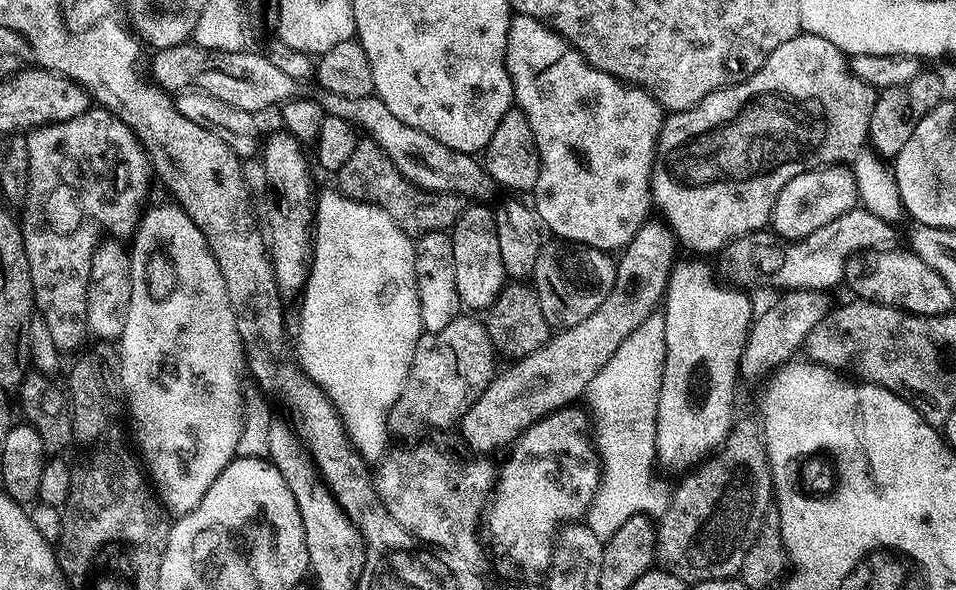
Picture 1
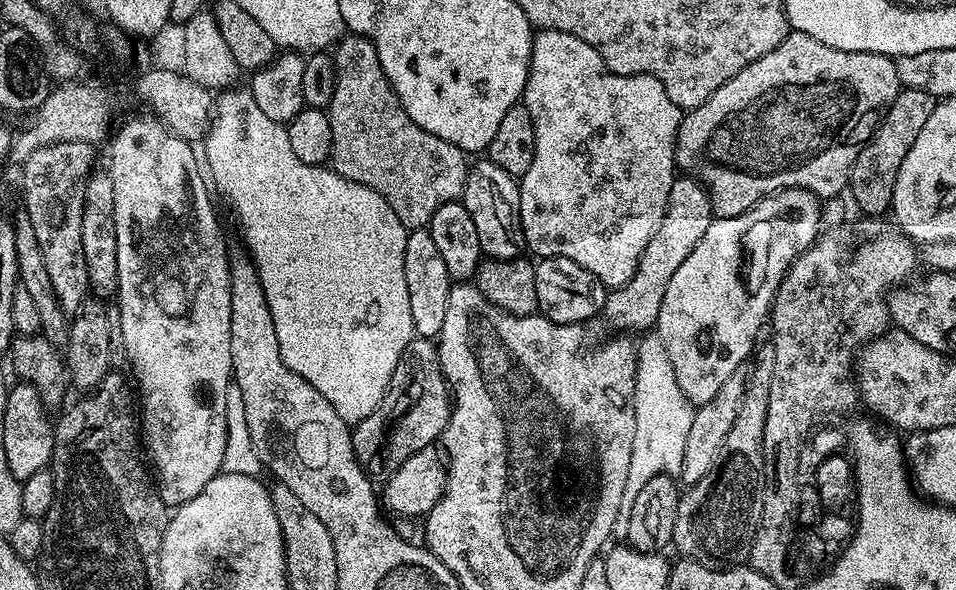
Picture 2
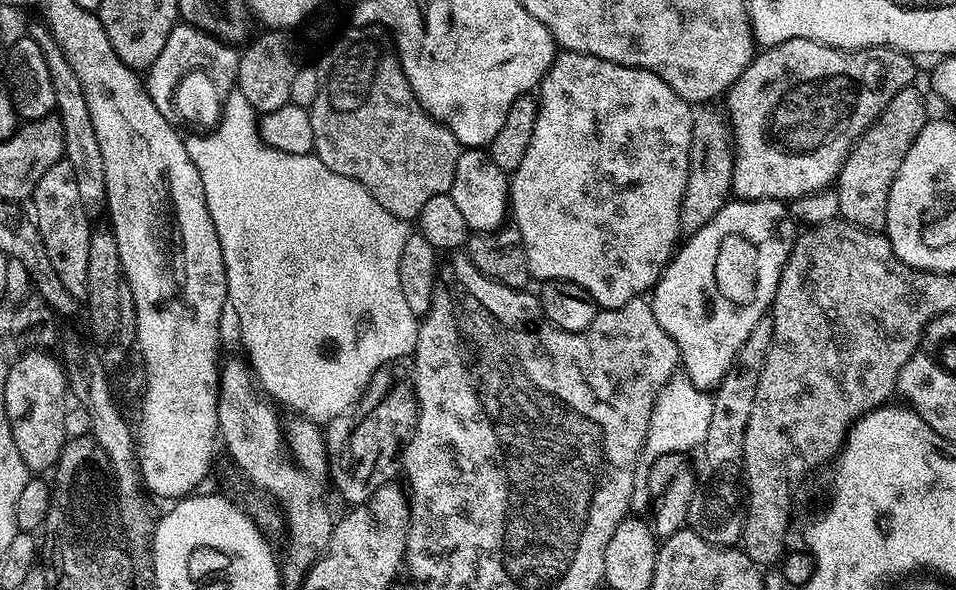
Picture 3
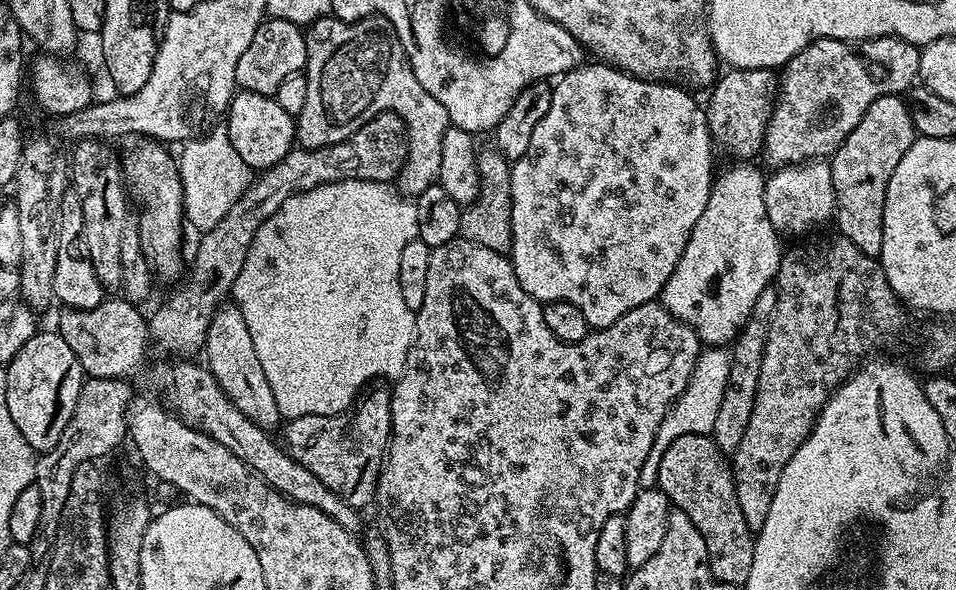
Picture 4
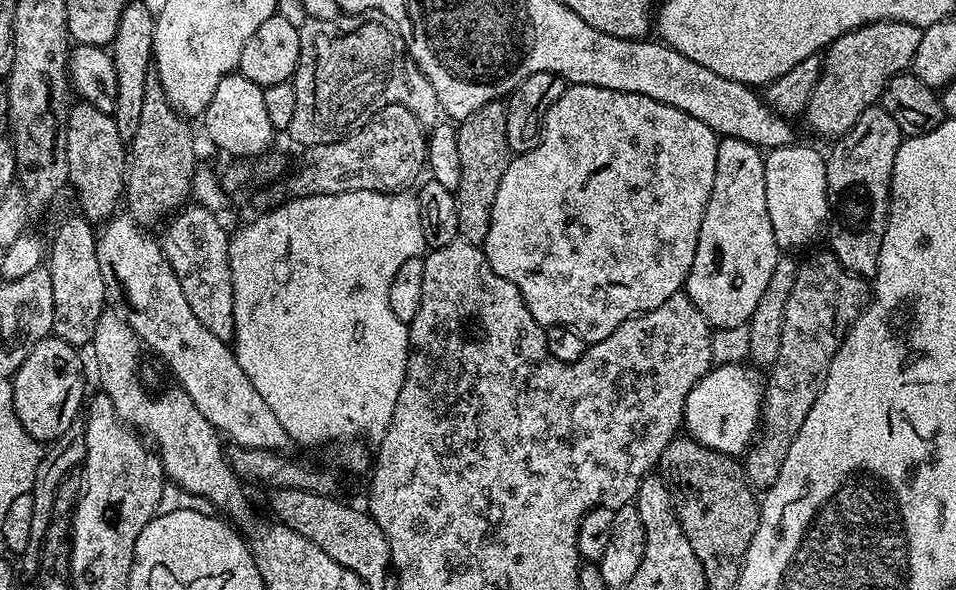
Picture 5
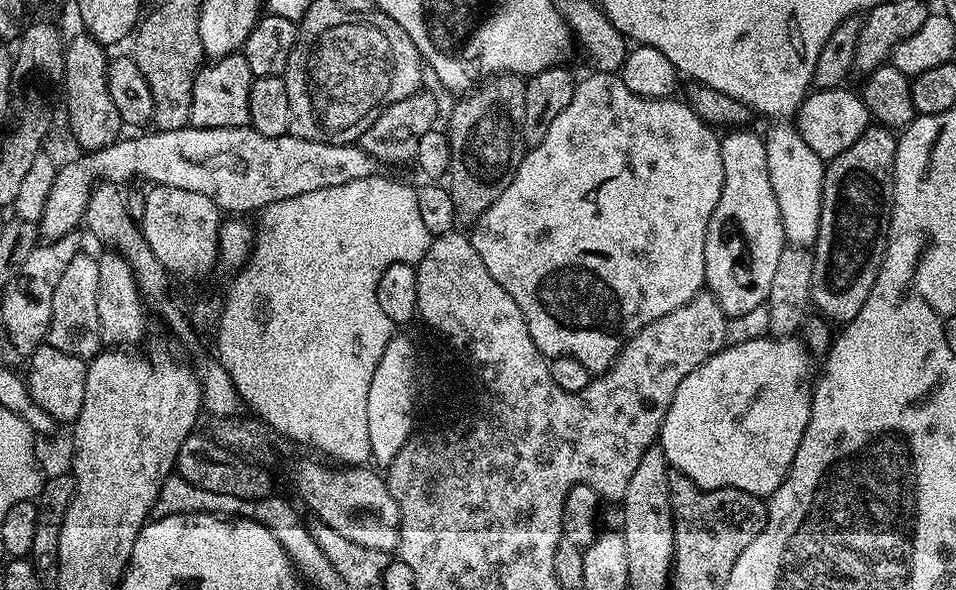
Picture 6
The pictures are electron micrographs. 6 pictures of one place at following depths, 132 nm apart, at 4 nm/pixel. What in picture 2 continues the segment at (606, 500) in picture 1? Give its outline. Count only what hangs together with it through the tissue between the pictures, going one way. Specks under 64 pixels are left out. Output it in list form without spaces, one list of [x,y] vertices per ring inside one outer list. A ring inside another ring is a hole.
[[[648,334],[636,345],[636,381],[634,382],[634,450],[630,450],[630,472],[622,494],[622,509],[638,498],[638,490],[655,476],[679,477],[686,438],[694,405],[688,401],[674,378],[674,365],[659,334]]]

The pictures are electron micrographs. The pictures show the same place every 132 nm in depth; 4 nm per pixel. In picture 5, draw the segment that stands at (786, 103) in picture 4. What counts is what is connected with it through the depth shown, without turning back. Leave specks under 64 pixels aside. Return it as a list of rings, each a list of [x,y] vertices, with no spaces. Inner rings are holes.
[[[879,20],[839,36],[823,53],[824,69],[802,113],[803,119],[808,119],[820,136],[839,138],[847,134],[860,115],[879,101],[888,81],[911,69],[923,33],[923,28],[901,20]]]

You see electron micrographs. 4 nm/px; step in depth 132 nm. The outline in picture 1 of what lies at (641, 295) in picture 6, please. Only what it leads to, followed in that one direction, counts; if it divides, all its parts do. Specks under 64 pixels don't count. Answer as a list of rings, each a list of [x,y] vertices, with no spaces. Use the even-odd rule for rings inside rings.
[[[513,15],[508,46],[506,48],[506,64],[512,79],[512,95],[515,103],[526,114],[530,122],[530,130],[534,130],[534,142],[538,146],[540,155],[540,177],[534,189],[536,204],[534,211],[543,227],[553,232],[555,239],[569,244],[585,244],[588,248],[597,248],[599,252],[609,254],[619,253],[638,234],[645,220],[649,219],[653,211],[652,198],[652,168],[656,164],[656,153],[660,142],[660,131],[664,125],[665,109],[661,108],[656,99],[645,88],[637,88],[635,84],[625,84],[624,81],[598,70],[590,64],[585,56],[574,47],[567,44],[553,28],[547,28],[541,20],[529,16]]]

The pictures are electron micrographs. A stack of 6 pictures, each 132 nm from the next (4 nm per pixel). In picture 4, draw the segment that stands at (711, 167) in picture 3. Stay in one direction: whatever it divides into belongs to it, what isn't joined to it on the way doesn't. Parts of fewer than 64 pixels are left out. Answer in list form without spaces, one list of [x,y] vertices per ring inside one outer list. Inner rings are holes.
[[[729,67],[727,71],[711,85],[708,104],[706,100],[708,129],[719,147],[721,144],[730,155],[736,156],[732,158],[752,162],[764,147],[764,135],[778,95],[778,76],[771,68]]]

